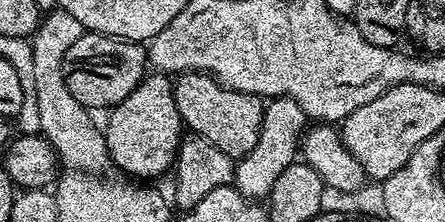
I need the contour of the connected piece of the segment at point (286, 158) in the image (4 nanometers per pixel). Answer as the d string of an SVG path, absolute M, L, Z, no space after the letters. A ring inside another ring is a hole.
M277 96L269 99L264 105L264 117L262 118L262 130L258 134L258 143L254 150L246 154L240 160L235 161L236 179L234 187L239 190L247 200L253 202L263 201L274 190L274 182L282 175L291 164L297 163L302 152L304 133L309 127L308 115L294 102L294 98Z

